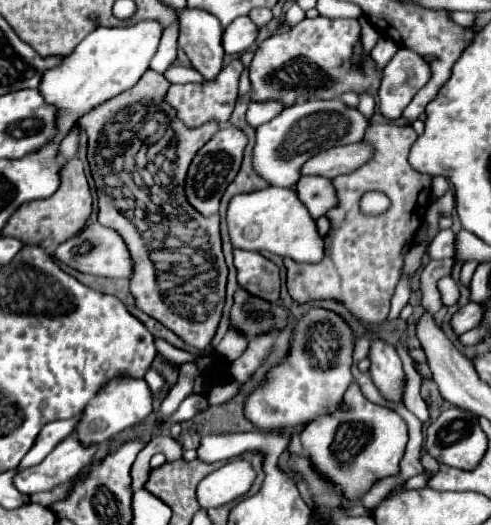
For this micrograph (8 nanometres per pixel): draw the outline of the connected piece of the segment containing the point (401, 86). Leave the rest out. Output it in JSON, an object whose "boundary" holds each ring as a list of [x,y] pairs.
{"boundary":[[[400,48],[394,54],[394,58],[386,64],[386,68],[382,70],[382,84],[380,84],[380,90],[378,90],[382,116],[388,118],[388,120],[398,120],[402,116],[402,110],[410,104],[414,94],[428,82],[428,78],[430,78],[428,62],[424,62],[424,58],[418,56],[416,52],[412,52],[408,48]]]}

